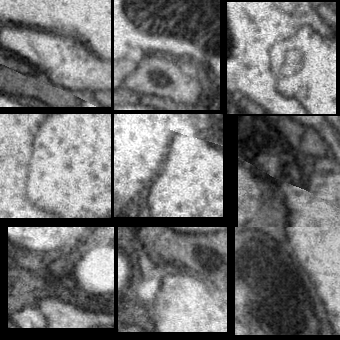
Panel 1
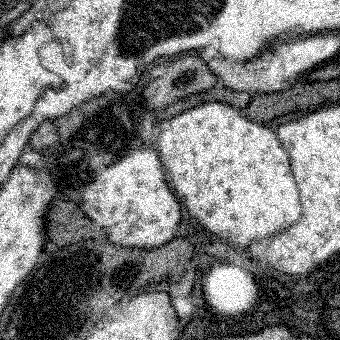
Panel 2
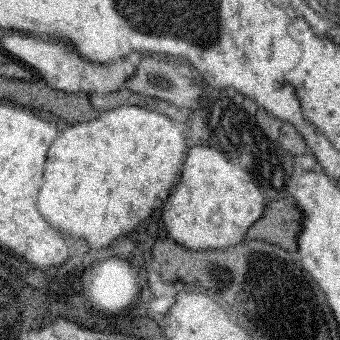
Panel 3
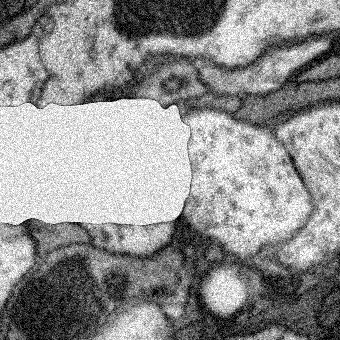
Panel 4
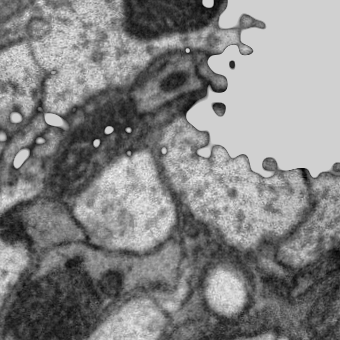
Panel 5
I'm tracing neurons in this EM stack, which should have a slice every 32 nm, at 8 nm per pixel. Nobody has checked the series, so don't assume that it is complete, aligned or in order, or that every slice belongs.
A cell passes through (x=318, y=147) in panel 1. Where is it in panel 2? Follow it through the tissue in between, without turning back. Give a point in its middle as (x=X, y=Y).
(x=47, y=138)

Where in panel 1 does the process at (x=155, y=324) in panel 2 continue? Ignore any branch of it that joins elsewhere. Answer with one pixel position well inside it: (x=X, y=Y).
(x=185, y=314)

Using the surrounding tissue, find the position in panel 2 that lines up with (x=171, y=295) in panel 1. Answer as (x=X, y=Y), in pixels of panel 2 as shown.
(x=163, y=310)

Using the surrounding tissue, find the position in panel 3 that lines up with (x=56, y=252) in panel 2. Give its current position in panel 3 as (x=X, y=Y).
(x=282, y=251)

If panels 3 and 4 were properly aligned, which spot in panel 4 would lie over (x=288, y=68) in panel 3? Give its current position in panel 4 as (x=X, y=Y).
(x=51, y=66)

